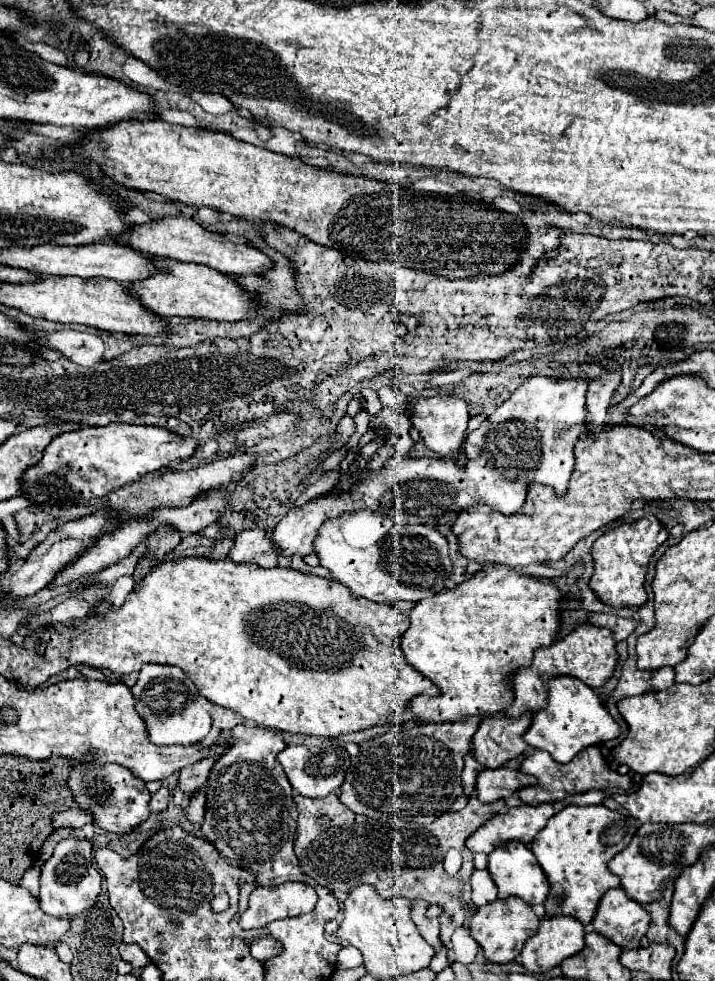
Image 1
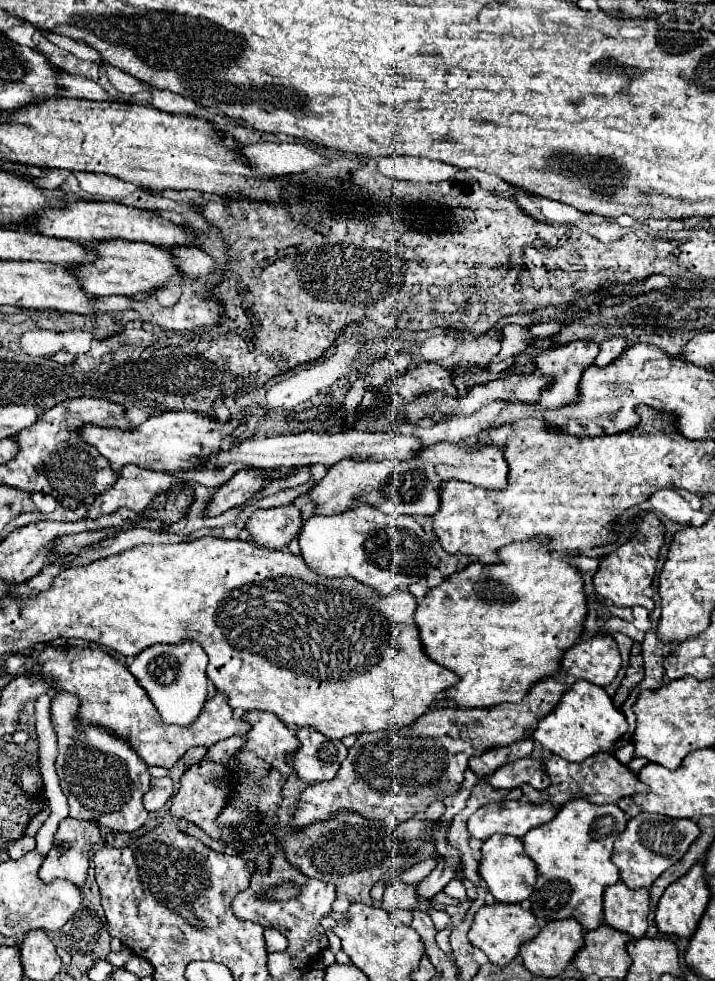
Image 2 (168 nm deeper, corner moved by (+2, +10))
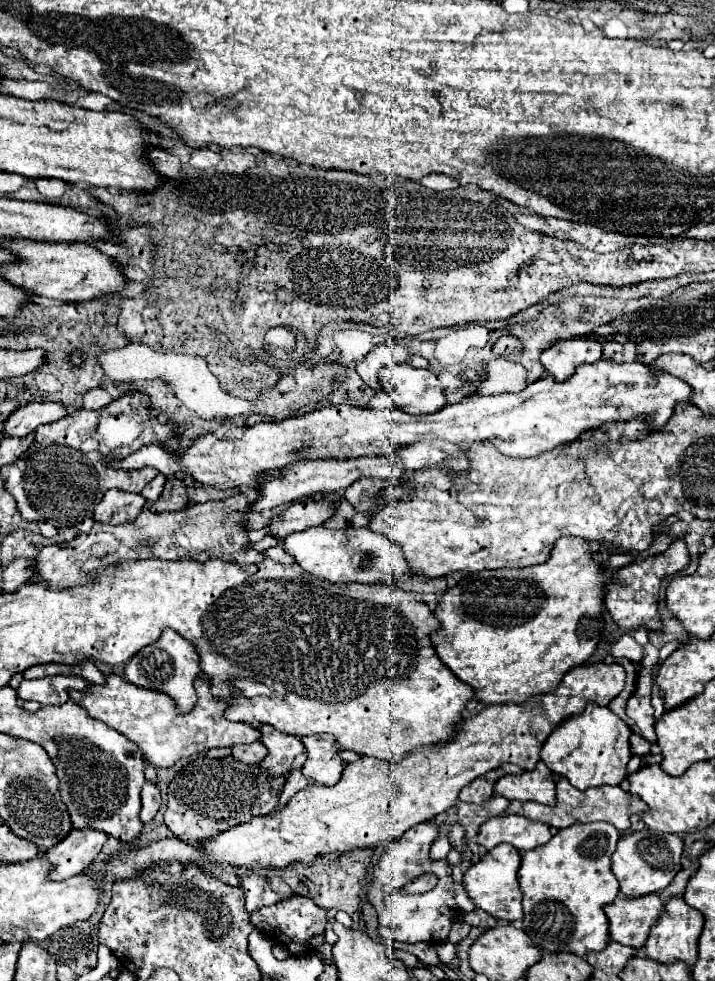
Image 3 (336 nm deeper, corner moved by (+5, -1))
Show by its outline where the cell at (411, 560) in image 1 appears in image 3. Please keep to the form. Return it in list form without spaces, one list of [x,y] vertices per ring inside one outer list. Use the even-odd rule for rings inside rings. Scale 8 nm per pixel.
[[[312,526],[302,532],[294,532],[284,538],[284,550],[294,556],[302,570],[326,578],[330,582],[360,582],[360,584],[378,584],[386,580],[400,580],[404,576],[414,576],[410,572],[408,560],[400,546],[384,538],[384,534],[370,530],[368,526],[348,526],[342,530],[330,530],[326,526]]]

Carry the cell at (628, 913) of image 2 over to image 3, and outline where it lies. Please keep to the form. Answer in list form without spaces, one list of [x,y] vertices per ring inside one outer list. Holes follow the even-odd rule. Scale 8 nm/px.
[[[648,894],[648,898],[618,896],[612,904],[604,906],[610,938],[624,946],[642,948],[650,926],[656,922],[662,910],[664,904],[656,894]]]

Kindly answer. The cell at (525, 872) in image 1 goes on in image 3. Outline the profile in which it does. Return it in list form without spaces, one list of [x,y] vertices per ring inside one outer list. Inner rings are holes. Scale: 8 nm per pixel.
[[[500,844],[494,850],[486,852],[478,864],[472,864],[464,872],[464,886],[468,890],[468,896],[472,898],[474,906],[482,908],[496,920],[508,920],[514,922],[522,918],[522,894],[518,888],[518,866],[520,866],[520,852],[514,846]]]

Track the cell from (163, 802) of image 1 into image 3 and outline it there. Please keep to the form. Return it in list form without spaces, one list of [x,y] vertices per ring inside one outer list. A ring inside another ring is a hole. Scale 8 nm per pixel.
[[[148,782],[142,790],[142,812],[140,812],[142,822],[150,822],[156,816],[158,808],[160,808],[160,802],[162,802],[162,796],[160,796],[158,786]]]

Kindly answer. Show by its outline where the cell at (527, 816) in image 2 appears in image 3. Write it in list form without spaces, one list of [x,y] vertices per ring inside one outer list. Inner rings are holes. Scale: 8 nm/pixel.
[[[496,816],[480,826],[476,842],[486,850],[492,850],[496,844],[512,844],[516,850],[526,852],[536,846],[546,844],[552,838],[552,830],[544,822],[532,822],[524,816]]]

